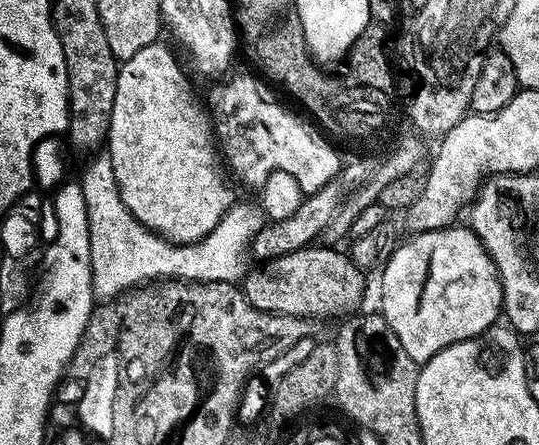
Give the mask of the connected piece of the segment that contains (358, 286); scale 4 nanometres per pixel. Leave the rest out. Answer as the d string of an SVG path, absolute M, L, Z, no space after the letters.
M311 244L296 252L286 253L284 256L267 259L260 267L249 270L243 277L241 287L243 294L253 307L261 311L270 311L273 314L300 315L321 320L324 316L346 316L355 313L366 288L365 271L353 263L347 253L334 250L335 247L326 244Z

